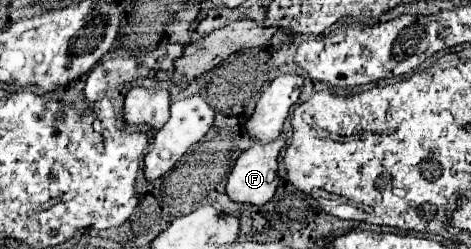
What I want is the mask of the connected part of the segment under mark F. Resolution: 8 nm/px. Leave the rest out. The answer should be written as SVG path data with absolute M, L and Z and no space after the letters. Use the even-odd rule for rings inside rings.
M277 138L277 140L269 142L269 144L259 144L259 142L255 142L249 150L245 150L245 152L237 158L237 162L235 162L235 166L233 166L233 170L231 170L229 178L227 178L225 194L227 194L233 202L239 202L239 204L253 204L253 206L263 206L263 204L267 204L267 202L275 196L275 190L277 190L277 182L279 182L279 180L277 180L279 152L281 152L283 146L285 146L283 138Z

